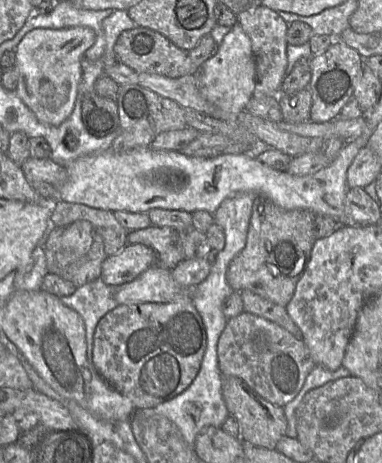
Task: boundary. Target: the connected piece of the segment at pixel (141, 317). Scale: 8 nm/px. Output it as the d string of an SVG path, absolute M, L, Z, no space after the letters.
M190 295L166 303L117 305L97 323L92 364L101 377L127 397L135 409L154 408L183 392L196 377L206 348L206 334Z

